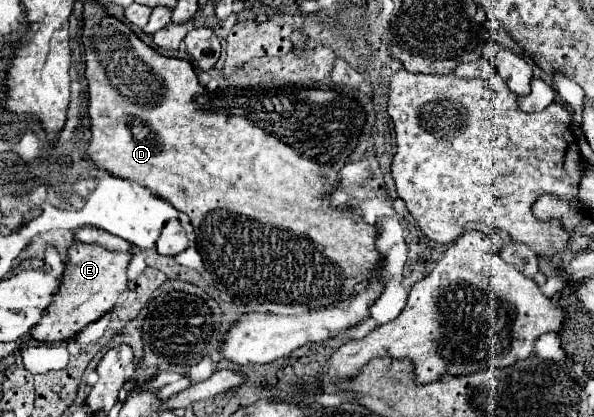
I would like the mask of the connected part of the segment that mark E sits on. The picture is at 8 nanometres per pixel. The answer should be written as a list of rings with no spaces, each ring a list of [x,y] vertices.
[[[73,242],[73,246],[67,250],[65,280],[61,280],[61,288],[57,288],[57,296],[53,296],[49,312],[45,312],[45,316],[41,316],[41,320],[31,328],[31,338],[37,342],[69,340],[81,328],[107,314],[115,306],[119,294],[127,290],[127,266],[133,256],[135,250],[111,252],[101,244]]]

